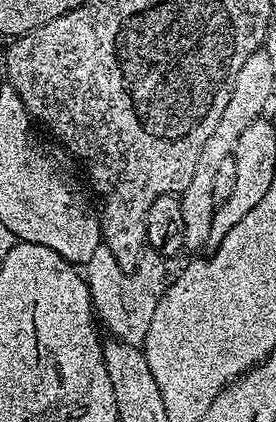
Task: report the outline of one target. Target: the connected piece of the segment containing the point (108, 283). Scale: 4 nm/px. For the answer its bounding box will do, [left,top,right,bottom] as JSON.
[86,246,170,346]

